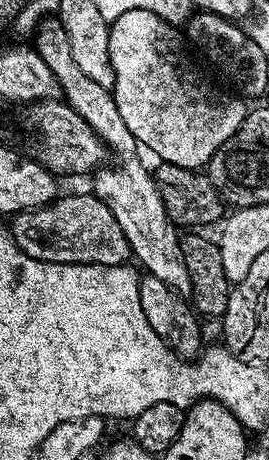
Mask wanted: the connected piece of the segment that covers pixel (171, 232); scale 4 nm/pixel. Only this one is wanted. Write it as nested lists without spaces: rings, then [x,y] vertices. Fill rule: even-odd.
[[[53,21],[47,27],[39,26],[38,40],[36,46],[40,57],[44,57],[44,61],[48,65],[48,69],[52,69],[52,73],[56,77],[56,81],[62,86],[62,95],[65,102],[69,103],[72,109],[76,109],[76,113],[80,113],[80,117],[84,117],[84,121],[88,121],[88,125],[92,125],[92,129],[98,134],[104,142],[106,142],[109,154],[118,158],[118,163],[122,167],[110,167],[106,165],[101,168],[93,176],[94,187],[93,194],[97,195],[108,205],[108,209],[112,209],[112,217],[116,217],[116,221],[120,221],[120,229],[124,229],[126,240],[130,246],[131,256],[136,260],[137,266],[141,268],[145,274],[152,275],[164,281],[164,285],[168,285],[177,295],[183,297],[189,296],[190,282],[188,281],[188,265],[184,265],[184,257],[182,256],[182,240],[180,238],[179,228],[170,220],[168,213],[164,209],[164,201],[158,192],[158,186],[154,180],[151,168],[142,167],[142,159],[138,156],[140,152],[140,144],[137,137],[132,133],[132,129],[128,129],[128,125],[124,125],[124,117],[120,117],[120,109],[116,109],[116,101],[113,94],[107,88],[96,85],[84,73],[80,73],[80,65],[76,65],[76,61],[72,61],[72,49],[68,45],[68,33],[62,28],[61,22]]]

